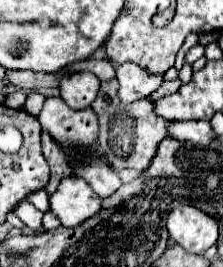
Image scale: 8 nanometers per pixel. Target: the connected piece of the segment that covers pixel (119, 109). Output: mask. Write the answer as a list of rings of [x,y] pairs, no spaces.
[[[116,79],[104,81],[100,85],[100,93],[98,93],[96,101],[92,103],[92,109],[96,111],[98,121],[100,121],[98,145],[106,157],[108,165],[114,171],[128,167],[128,169],[142,173],[150,167],[150,163],[156,155],[158,143],[166,137],[166,123],[164,123],[164,119],[160,119],[152,113],[152,103],[148,99],[140,99],[140,101],[134,101],[130,105],[124,105],[124,103],[120,103],[116,89],[118,89]]]

